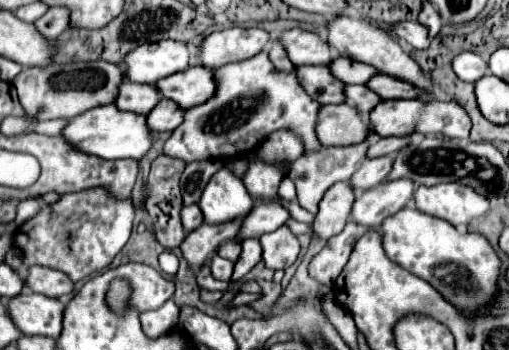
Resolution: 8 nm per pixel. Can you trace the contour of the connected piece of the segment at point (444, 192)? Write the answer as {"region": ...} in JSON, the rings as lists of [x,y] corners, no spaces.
{"region":[[[437,184],[433,188],[419,186],[413,194],[419,212],[443,218],[453,226],[463,226],[471,218],[483,216],[489,210],[485,196],[463,184]]]}

